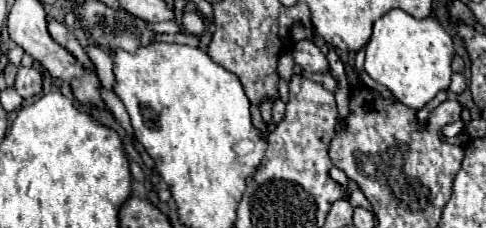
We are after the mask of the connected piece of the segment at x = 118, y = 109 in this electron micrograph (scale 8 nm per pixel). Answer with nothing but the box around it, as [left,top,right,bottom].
[99,87,133,135]

